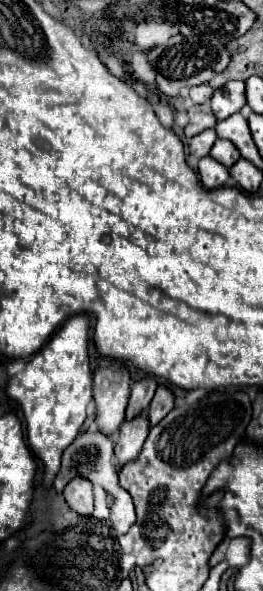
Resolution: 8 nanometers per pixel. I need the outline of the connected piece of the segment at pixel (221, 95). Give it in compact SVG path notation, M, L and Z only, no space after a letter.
M229 82L215 90L211 98L211 108L217 120L225 120L231 114L239 112L247 104L245 100L245 82Z

